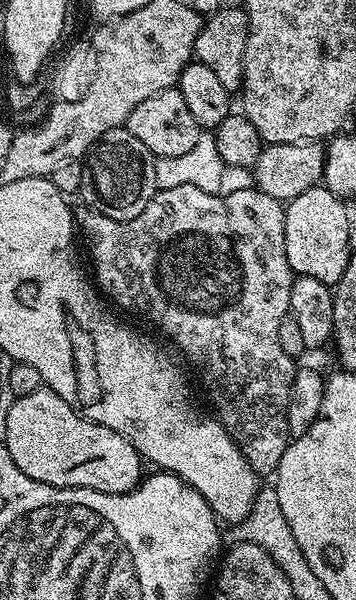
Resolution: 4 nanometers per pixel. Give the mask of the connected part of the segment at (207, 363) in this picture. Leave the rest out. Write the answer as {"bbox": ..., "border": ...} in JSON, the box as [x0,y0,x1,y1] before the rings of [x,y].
{"bbox":[76,185,296,477],"border":[[[176,185],[176,189],[158,190],[152,197],[152,201],[144,205],[144,213],[128,221],[116,221],[112,217],[104,217],[99,211],[82,209],[82,212],[80,210],[77,212],[76,223],[80,228],[81,238],[83,235],[87,245],[90,246],[90,259],[94,262],[92,278],[98,290],[119,312],[127,311],[127,313],[122,312],[127,316],[139,315],[140,318],[147,319],[152,326],[159,327],[164,334],[170,335],[171,341],[186,354],[185,362],[187,364],[190,362],[198,370],[198,375],[206,386],[206,395],[214,406],[213,414],[218,422],[236,440],[255,473],[260,477],[266,477],[266,475],[273,476],[277,472],[280,457],[284,457],[286,446],[292,442],[288,429],[288,397],[292,393],[296,363],[288,357],[288,353],[284,353],[284,348],[280,345],[280,321],[284,321],[284,317],[290,310],[290,294],[296,276],[290,270],[288,253],[284,249],[286,209],[283,200],[268,197],[268,193],[250,185],[240,188],[239,191],[229,191],[221,195],[213,195],[204,193],[204,189],[196,189],[196,185]]]}

